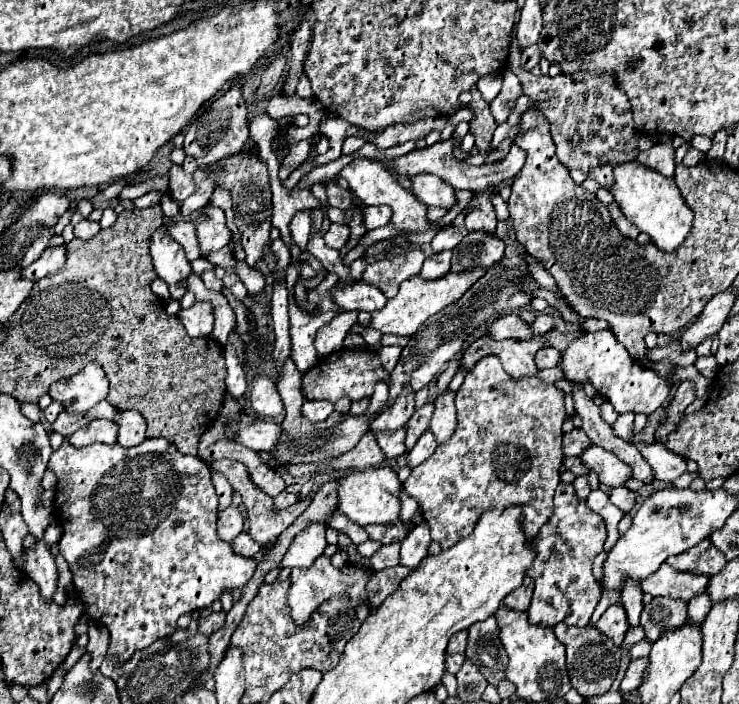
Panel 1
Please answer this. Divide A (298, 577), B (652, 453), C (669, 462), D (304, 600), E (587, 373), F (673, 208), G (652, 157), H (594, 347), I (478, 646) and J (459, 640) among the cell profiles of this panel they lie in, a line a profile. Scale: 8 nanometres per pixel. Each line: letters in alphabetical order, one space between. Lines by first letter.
A D
B C
E H
F
G
I
J

